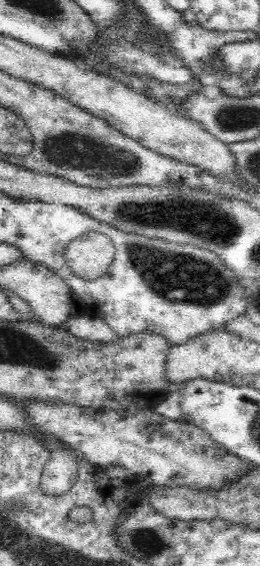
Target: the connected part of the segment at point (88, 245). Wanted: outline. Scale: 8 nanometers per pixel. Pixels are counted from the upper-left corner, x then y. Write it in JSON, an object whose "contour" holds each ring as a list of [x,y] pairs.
{"contour":[[[75,238],[65,250],[67,268],[83,279],[96,280],[106,274],[115,256],[115,247],[111,238],[102,238],[102,242],[94,242],[92,238]]]}

